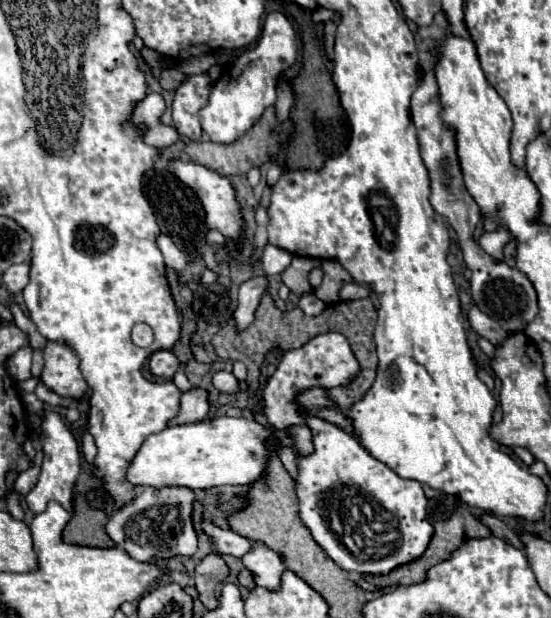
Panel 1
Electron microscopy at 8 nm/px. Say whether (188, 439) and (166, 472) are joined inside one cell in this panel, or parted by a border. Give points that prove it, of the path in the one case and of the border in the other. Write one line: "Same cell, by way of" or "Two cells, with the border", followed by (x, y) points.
Same cell, by way of (182, 459)

